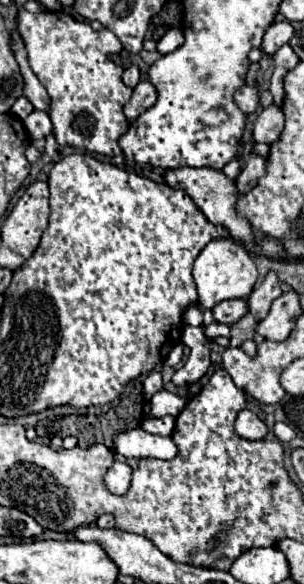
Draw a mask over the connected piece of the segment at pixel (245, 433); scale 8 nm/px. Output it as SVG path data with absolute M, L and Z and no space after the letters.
M242 410L242 412L238 414L238 418L236 418L236 422L234 422L234 430L236 430L236 434L238 434L240 438L250 440L250 442L254 442L254 440L264 440L266 434L268 434L266 424L264 424L254 412L250 412L250 410Z

